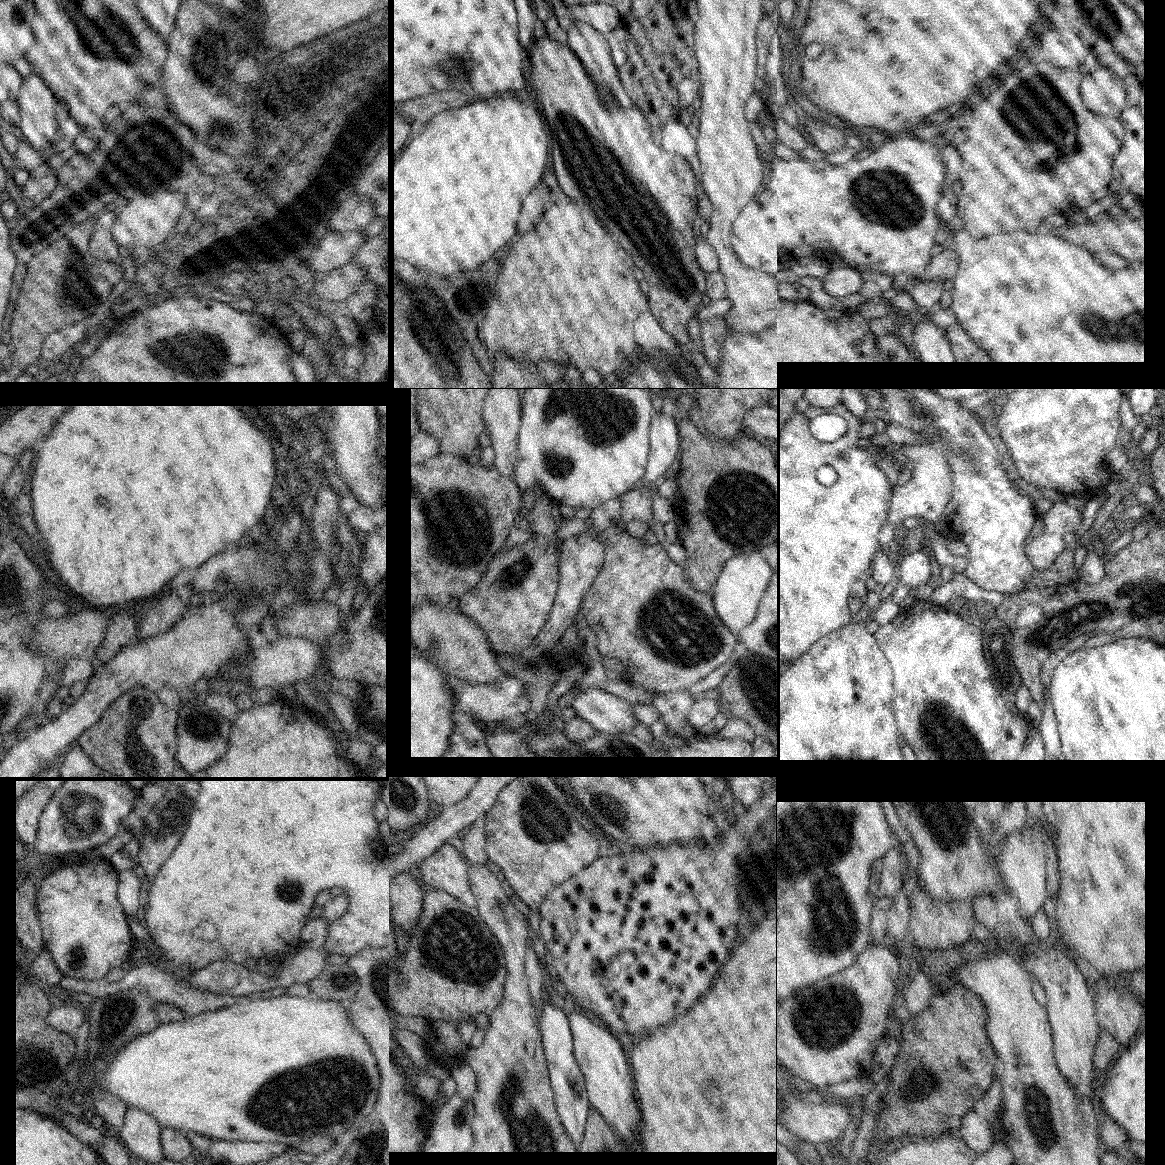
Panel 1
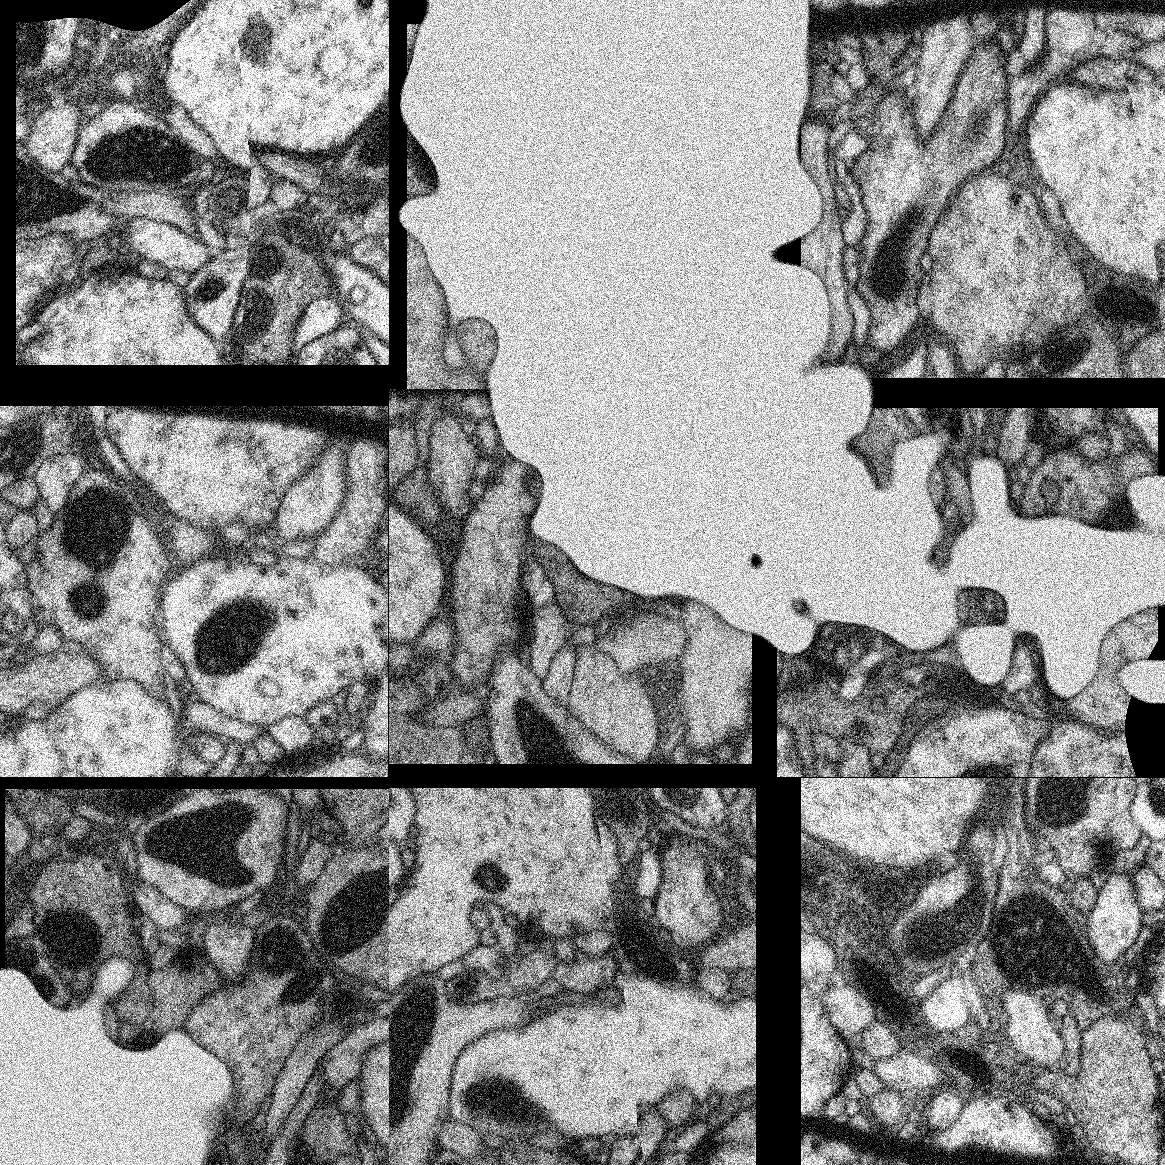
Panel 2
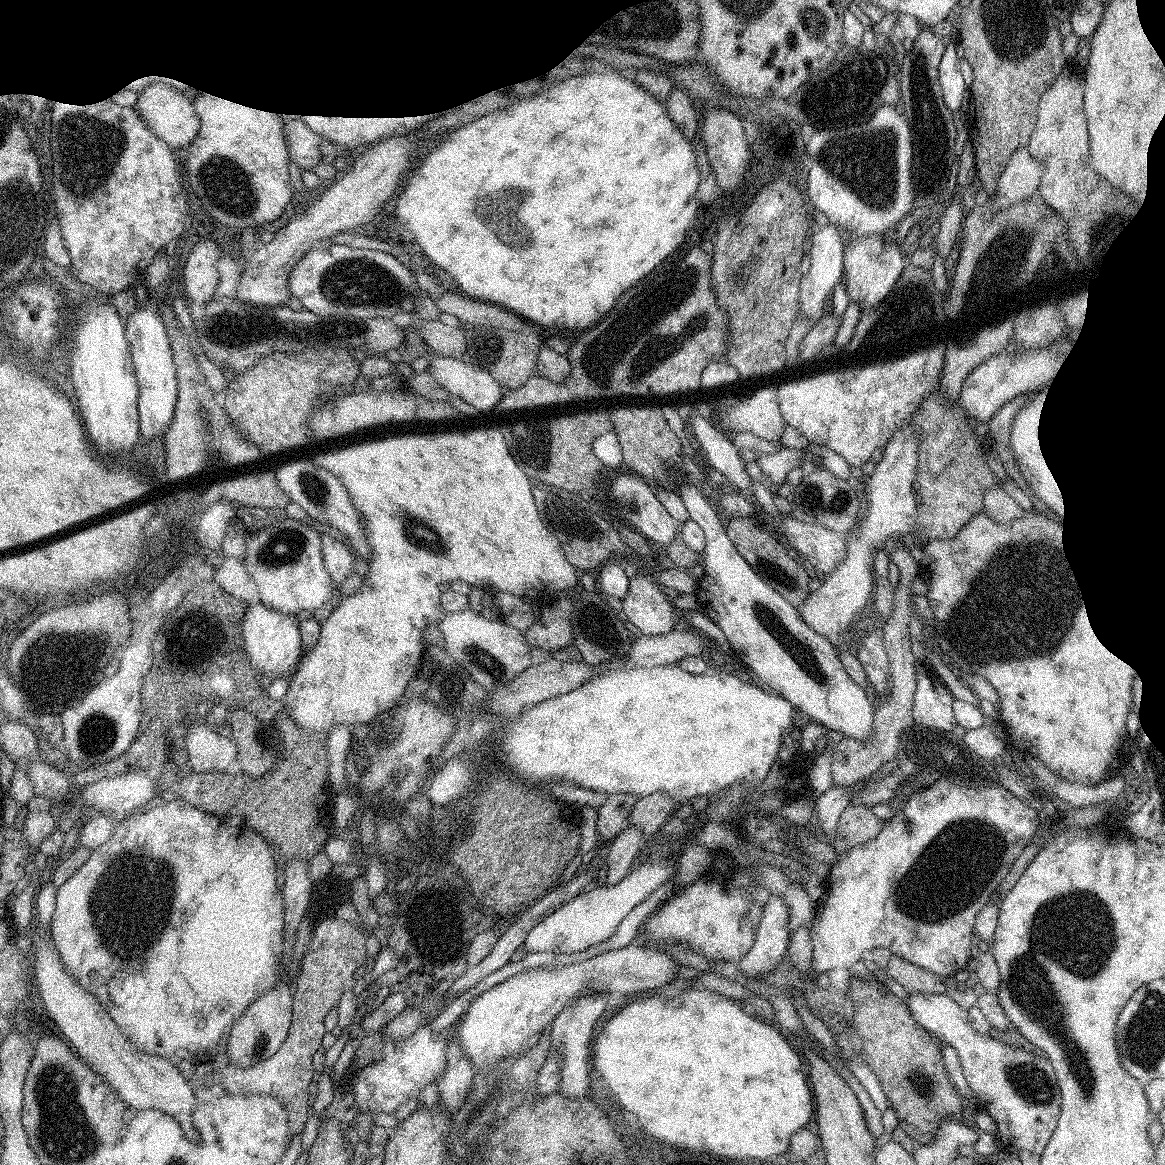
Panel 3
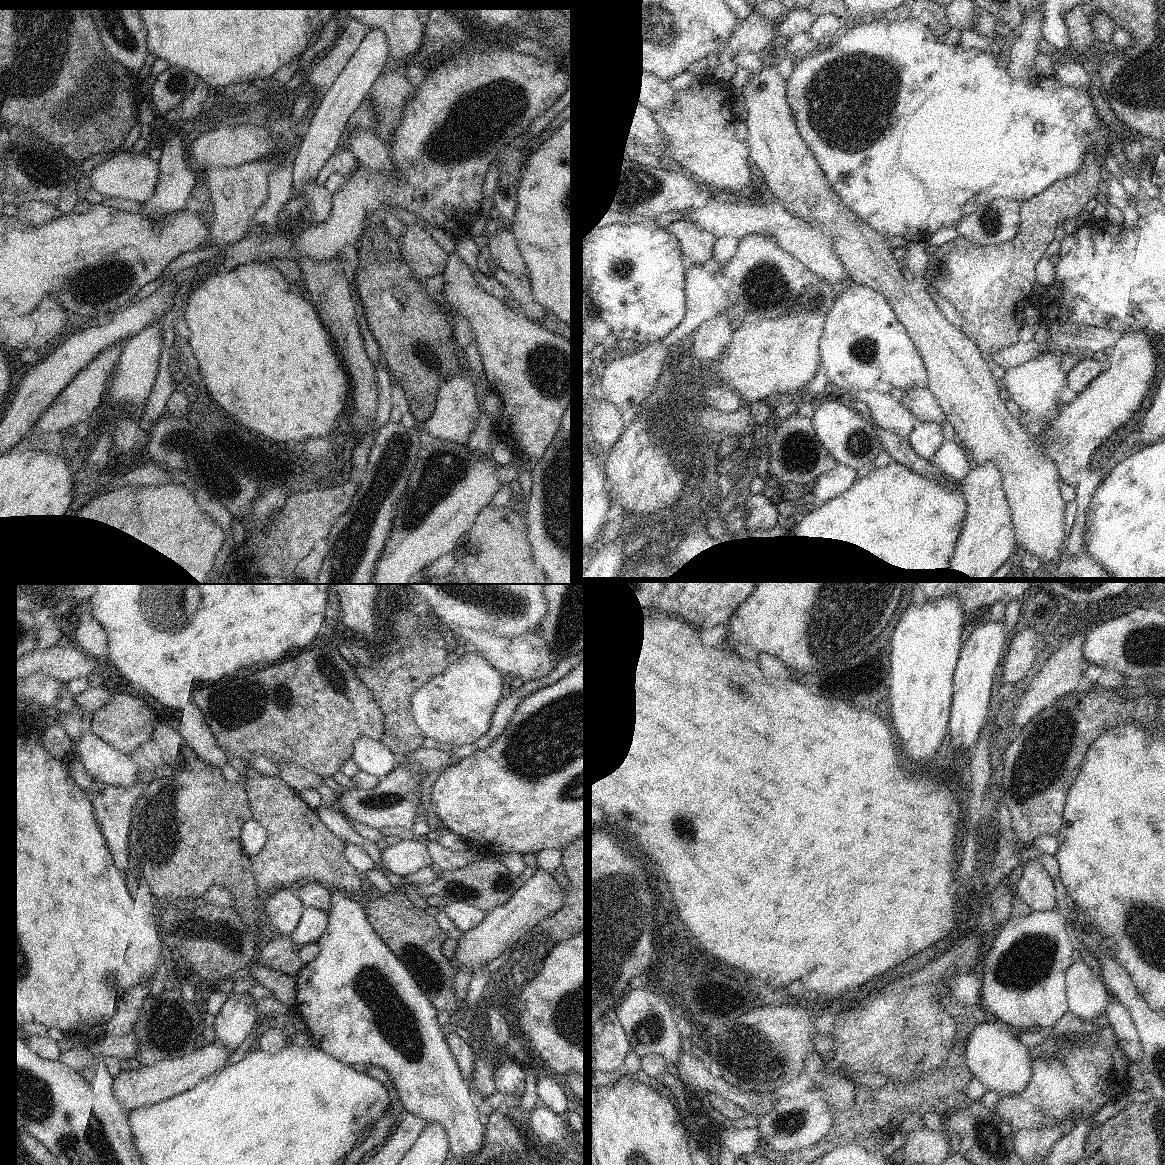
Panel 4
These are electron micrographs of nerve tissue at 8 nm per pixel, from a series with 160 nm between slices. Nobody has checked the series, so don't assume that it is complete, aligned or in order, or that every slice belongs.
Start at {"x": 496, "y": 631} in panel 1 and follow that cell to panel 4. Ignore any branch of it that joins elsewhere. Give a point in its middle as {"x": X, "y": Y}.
{"x": 527, "y": 795}

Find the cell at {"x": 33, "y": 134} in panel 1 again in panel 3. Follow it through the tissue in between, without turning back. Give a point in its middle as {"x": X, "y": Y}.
{"x": 273, "y": 639}

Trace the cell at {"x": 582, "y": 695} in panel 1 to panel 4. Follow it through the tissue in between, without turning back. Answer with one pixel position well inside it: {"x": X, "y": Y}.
{"x": 407, "y": 856}

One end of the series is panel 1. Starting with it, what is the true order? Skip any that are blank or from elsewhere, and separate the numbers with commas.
1, 2, 3, 4

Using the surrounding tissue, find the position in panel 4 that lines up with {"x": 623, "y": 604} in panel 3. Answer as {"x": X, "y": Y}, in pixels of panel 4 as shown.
{"x": 216, "y": 1008}

